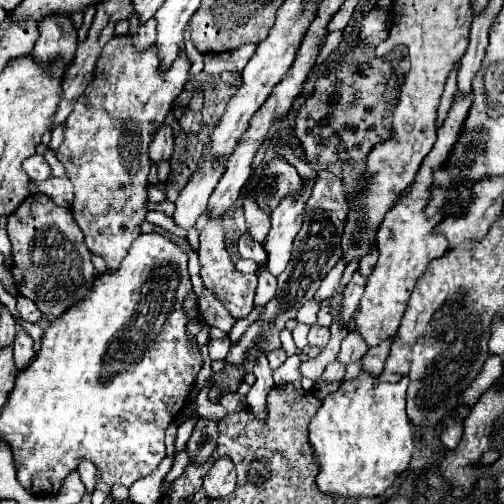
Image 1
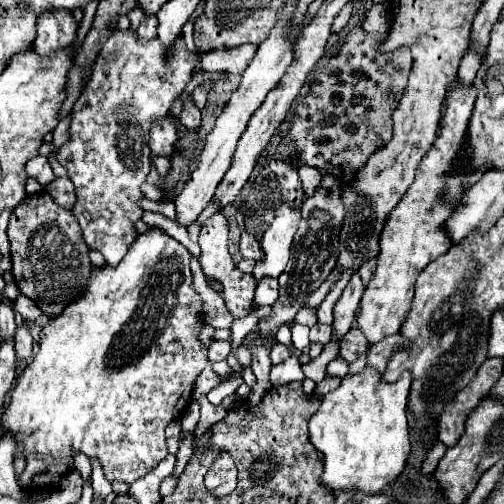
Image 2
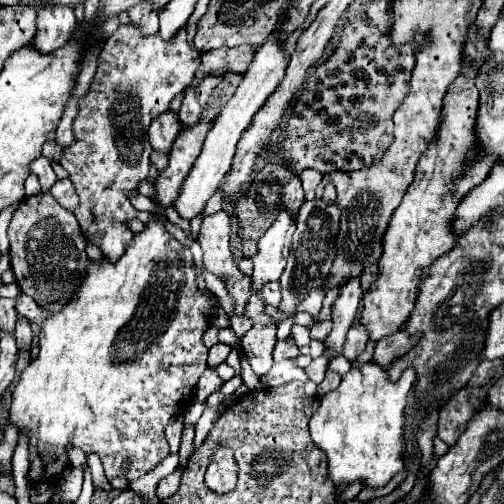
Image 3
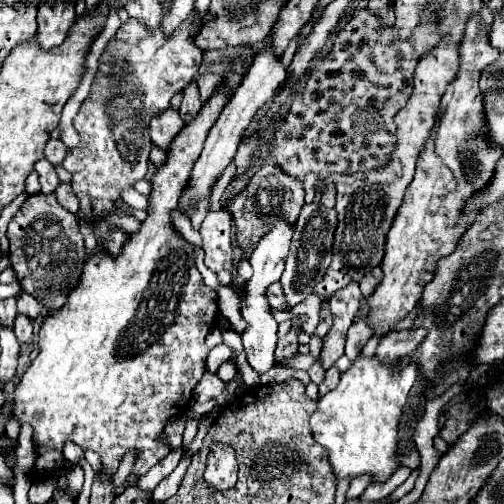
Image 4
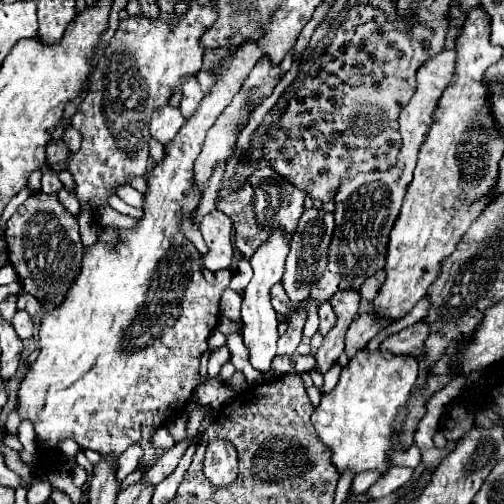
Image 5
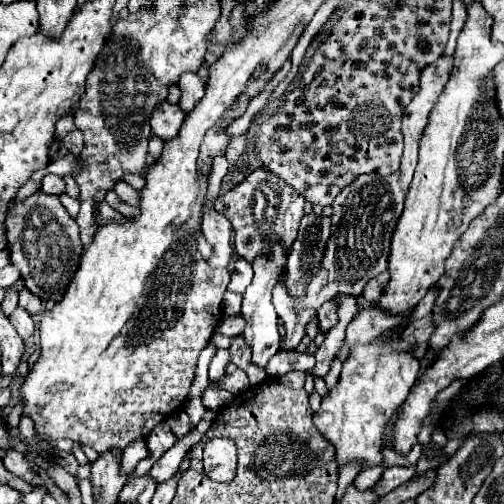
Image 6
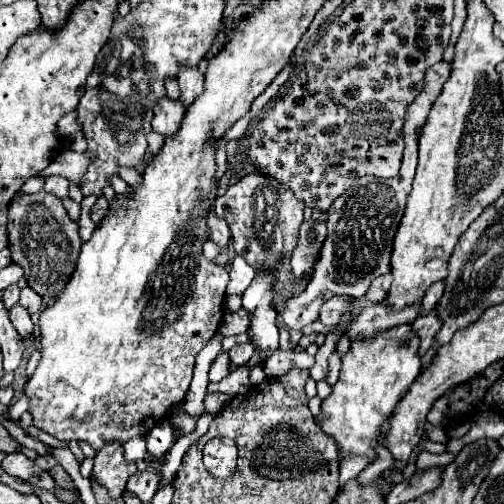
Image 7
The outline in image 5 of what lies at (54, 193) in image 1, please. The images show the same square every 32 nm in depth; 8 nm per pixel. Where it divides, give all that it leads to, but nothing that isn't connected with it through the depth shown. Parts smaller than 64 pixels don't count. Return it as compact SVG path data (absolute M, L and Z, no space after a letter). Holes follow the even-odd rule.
M62 188L62 190L58 192L58 200L62 202L62 206L64 206L72 216L76 216L76 214L80 212L80 202L78 202L78 198L72 196L66 188Z

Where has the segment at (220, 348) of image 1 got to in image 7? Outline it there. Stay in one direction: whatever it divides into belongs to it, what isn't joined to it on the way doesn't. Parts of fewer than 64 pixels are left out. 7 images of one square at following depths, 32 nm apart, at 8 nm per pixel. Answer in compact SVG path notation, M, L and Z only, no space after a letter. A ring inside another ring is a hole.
M222 352L222 354L214 360L214 364L212 364L210 382L220 382L220 380L224 380L228 374L230 374L230 358L228 358L228 352Z

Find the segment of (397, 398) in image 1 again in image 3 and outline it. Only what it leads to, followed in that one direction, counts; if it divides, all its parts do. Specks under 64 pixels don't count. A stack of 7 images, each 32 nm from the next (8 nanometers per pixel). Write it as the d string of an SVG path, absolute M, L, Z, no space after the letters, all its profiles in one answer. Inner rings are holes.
M366 362L358 368L350 368L350 372L342 376L340 386L328 392L324 398L320 398L320 406L310 418L310 434L312 440L328 456L328 476L336 486L344 482L350 484L358 478L362 478L366 486L384 486L398 470L404 468L404 436L402 436L404 406L414 382L416 382L416 370L412 366L406 368L396 382L392 382L388 378L386 368L380 368L374 362Z

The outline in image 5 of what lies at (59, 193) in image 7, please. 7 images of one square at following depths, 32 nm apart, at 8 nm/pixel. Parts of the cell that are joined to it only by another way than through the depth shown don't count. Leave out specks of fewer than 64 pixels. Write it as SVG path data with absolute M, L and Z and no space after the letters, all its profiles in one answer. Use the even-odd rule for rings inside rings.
M44 168L44 176L42 176L42 192L46 194L56 194L64 184L60 182L58 174L54 174L52 170Z

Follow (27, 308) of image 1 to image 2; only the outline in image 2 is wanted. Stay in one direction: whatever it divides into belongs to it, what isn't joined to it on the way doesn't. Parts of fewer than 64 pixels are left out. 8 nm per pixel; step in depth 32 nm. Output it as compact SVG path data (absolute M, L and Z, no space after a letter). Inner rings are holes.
M20 294L20 296L16 298L14 308L16 308L16 312L18 312L26 322L34 322L34 320L42 314L40 308L38 308L28 296L24 296L24 294Z

